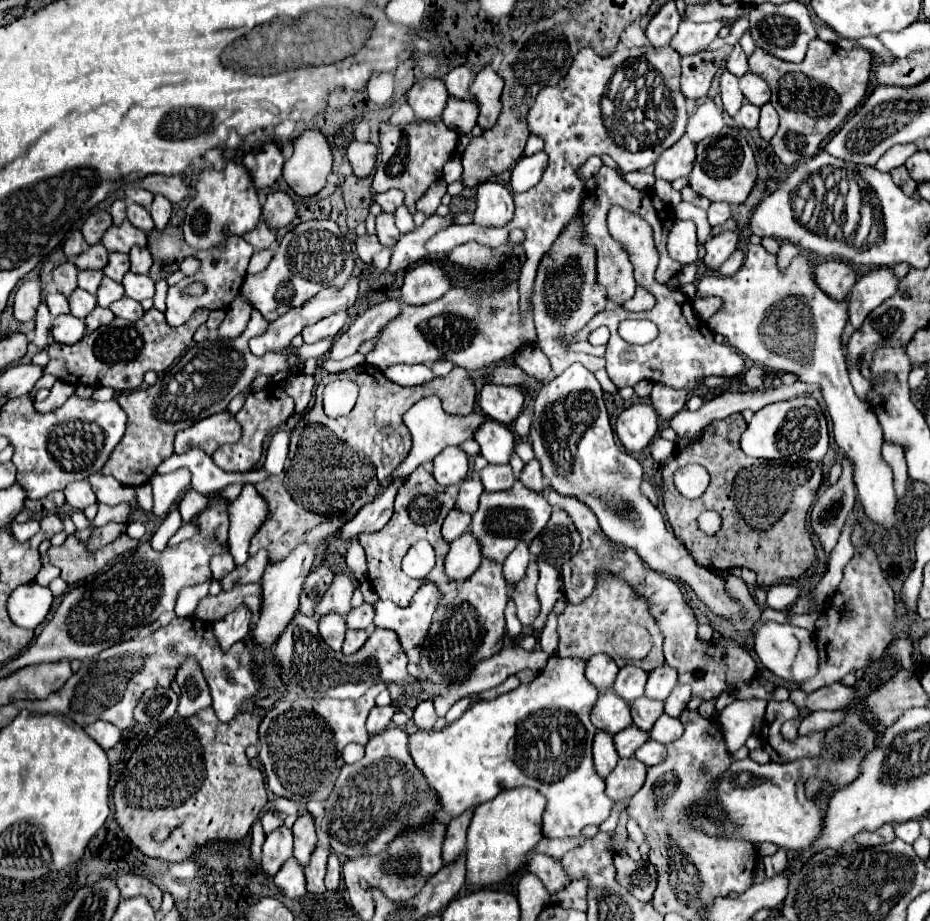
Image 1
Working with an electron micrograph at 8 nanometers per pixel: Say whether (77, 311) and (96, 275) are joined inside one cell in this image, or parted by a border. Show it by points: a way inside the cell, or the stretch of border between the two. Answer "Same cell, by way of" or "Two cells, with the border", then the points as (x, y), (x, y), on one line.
Two cells, with the border (78, 287), (95, 295)

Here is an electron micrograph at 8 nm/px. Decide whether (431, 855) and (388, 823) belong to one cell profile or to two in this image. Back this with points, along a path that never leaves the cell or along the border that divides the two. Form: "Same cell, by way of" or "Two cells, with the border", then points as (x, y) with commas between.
Two cells, with the border (381, 852), (387, 851), (388, 845), (391, 845), (398, 837), (402, 837), (402, 835), (407, 835), (409, 832), (425, 830), (426, 827), (434, 823)

